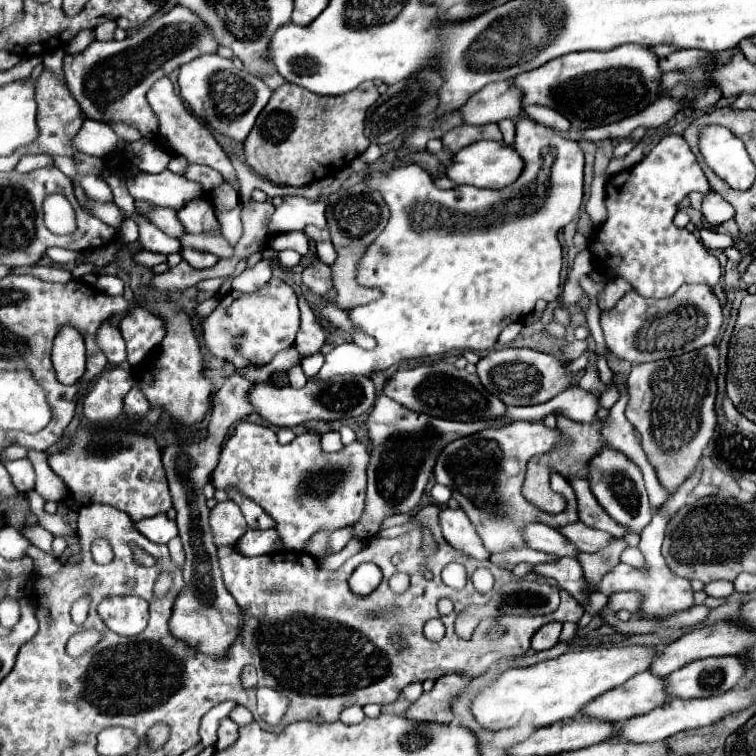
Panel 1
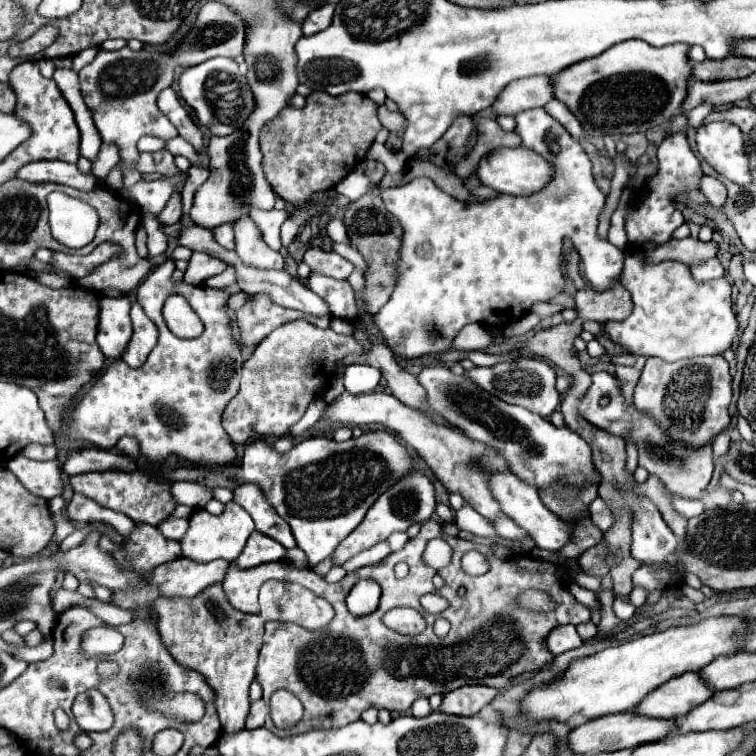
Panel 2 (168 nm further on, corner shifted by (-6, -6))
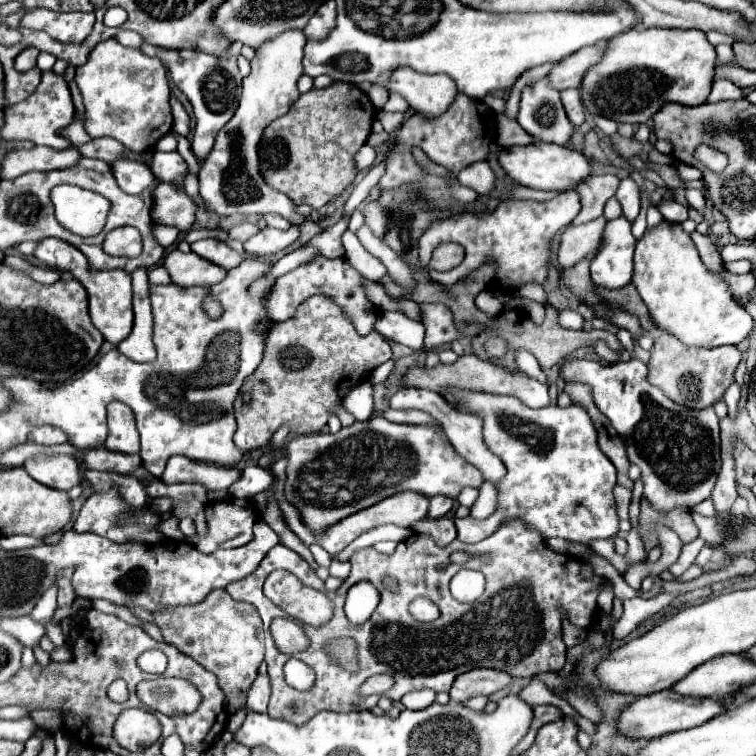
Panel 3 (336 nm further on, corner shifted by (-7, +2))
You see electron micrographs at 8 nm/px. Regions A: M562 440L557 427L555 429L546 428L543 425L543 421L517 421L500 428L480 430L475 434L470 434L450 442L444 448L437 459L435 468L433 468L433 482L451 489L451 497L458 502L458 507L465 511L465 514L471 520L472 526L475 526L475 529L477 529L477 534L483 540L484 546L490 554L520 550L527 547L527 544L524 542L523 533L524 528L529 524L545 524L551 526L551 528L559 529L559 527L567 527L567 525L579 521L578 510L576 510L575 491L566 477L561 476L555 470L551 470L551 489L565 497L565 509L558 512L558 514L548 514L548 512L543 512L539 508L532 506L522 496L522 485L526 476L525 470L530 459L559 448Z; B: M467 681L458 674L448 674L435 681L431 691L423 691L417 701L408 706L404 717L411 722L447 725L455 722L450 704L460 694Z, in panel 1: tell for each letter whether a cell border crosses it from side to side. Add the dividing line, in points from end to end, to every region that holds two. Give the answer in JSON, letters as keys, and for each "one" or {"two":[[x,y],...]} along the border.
{"A":"one","B":"one"}

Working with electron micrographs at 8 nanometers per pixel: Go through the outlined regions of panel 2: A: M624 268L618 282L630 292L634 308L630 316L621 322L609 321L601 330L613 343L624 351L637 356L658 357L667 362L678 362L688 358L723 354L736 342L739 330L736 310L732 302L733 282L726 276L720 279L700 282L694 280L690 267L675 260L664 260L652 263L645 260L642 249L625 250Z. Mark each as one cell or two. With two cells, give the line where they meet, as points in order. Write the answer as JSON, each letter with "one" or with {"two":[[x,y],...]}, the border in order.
{"A":"one"}

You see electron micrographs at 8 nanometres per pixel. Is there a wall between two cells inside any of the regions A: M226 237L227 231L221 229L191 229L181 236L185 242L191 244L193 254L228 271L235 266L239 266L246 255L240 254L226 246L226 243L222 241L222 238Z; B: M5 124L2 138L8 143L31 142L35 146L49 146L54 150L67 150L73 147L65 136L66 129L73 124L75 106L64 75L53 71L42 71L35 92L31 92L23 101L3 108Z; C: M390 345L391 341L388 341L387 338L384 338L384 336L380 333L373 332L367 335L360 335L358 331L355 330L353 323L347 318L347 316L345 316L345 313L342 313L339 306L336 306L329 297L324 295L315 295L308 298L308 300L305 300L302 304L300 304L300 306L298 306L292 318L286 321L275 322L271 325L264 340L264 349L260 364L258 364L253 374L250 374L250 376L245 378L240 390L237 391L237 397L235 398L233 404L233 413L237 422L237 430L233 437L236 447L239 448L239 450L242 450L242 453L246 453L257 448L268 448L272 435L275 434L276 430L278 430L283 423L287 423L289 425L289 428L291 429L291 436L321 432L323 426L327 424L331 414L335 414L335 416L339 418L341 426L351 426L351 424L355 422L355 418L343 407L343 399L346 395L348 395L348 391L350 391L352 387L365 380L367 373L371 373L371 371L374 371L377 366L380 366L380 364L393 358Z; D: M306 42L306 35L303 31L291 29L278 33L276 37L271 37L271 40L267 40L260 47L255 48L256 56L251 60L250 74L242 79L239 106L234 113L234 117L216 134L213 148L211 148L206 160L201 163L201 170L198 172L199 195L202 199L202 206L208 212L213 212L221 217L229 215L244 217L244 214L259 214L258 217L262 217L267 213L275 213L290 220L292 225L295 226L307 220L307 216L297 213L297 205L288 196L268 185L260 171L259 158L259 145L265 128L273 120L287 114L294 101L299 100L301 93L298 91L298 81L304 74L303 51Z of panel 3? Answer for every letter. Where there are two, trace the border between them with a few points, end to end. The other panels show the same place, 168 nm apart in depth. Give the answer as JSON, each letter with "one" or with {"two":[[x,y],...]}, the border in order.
{"A":{"two":[[221,238],[203,238],[191,244]]},"B":"one","C":"one","D":"one"}

